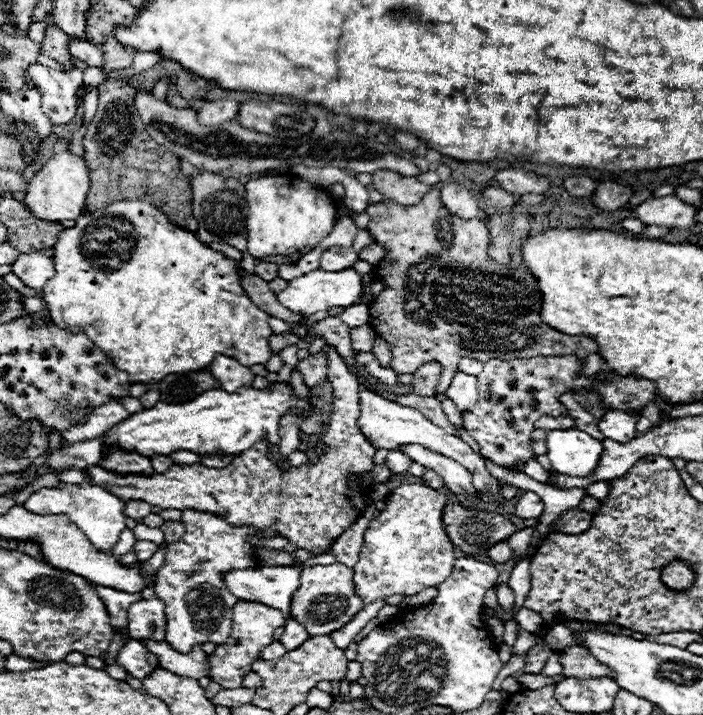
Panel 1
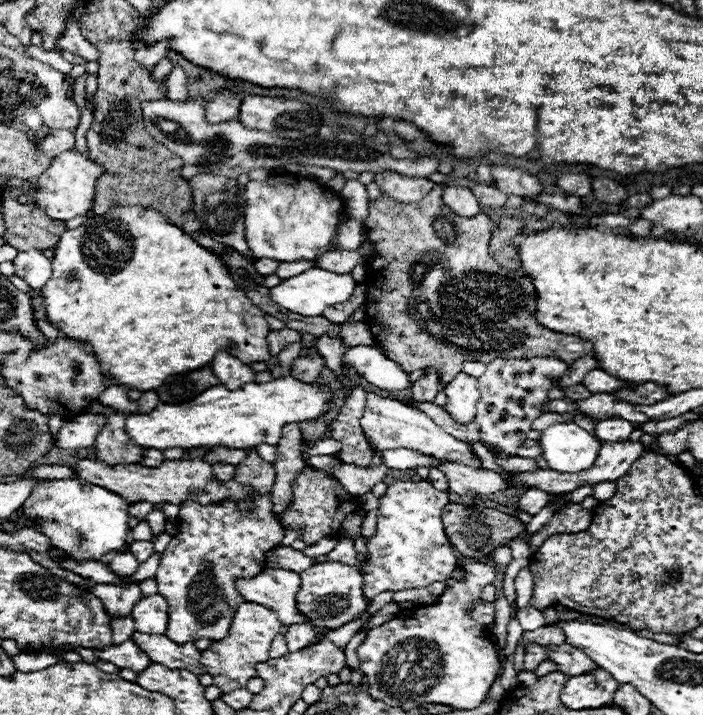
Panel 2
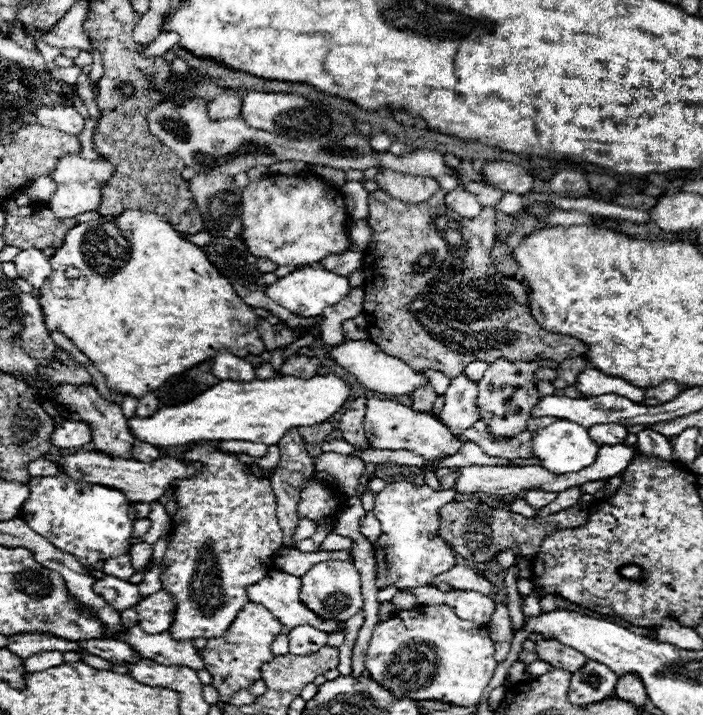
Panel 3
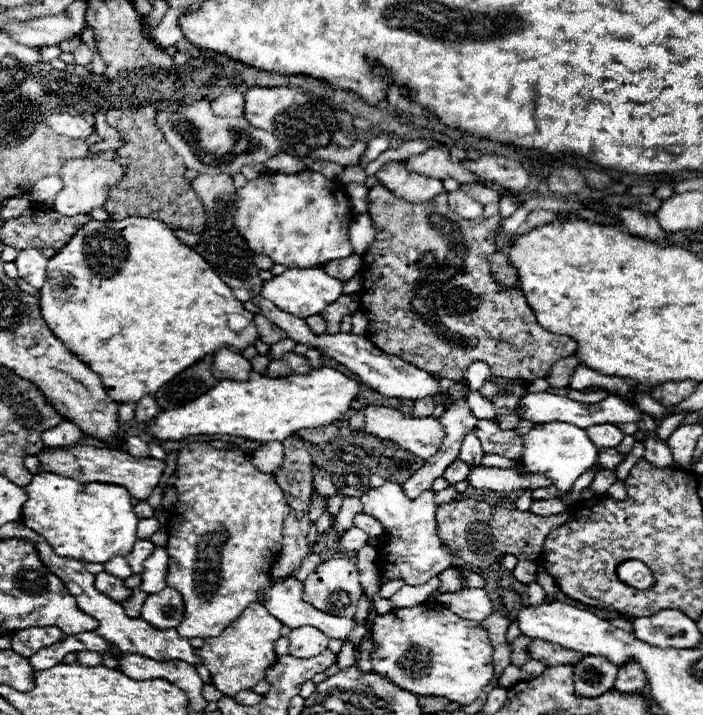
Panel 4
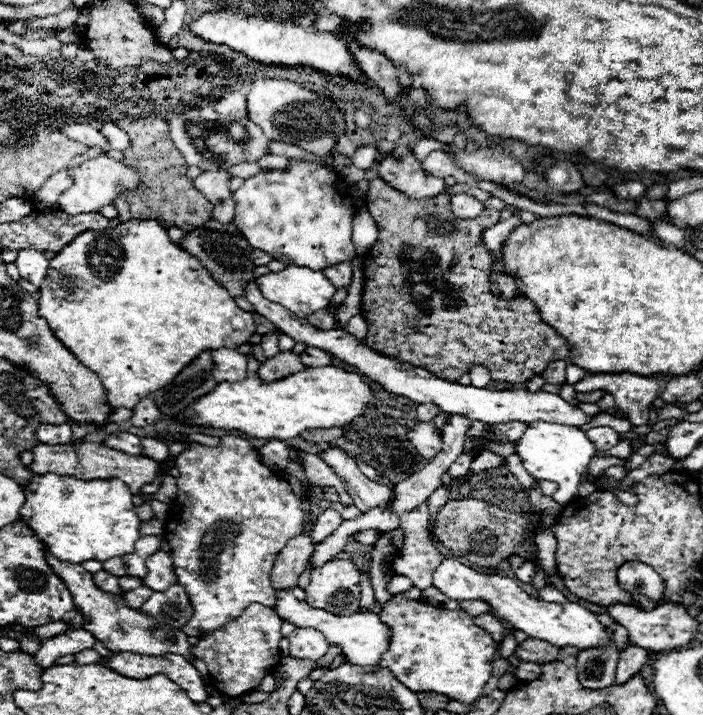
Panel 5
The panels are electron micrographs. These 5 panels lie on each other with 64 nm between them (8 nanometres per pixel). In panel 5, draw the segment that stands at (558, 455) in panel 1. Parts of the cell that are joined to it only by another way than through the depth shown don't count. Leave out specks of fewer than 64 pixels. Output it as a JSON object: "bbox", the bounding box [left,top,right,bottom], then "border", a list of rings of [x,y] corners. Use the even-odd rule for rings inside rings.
{"bbox":[516,422,596,504],"border":[[[532,422],[516,444],[516,452],[524,464],[524,468],[536,480],[550,480],[558,484],[558,492],[552,496],[560,504],[568,504],[578,496],[578,484],[588,468],[590,460],[596,456],[594,444],[586,438],[586,434],[576,426],[566,424],[550,424],[550,422]]]}

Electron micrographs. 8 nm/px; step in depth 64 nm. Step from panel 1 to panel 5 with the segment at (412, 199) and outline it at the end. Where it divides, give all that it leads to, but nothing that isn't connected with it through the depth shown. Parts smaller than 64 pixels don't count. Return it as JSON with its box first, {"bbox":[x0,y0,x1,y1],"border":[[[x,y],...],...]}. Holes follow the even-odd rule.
{"bbox":[378,144,446,198],"border":[[[402,144],[394,148],[394,158],[388,158],[378,166],[378,176],[408,198],[432,198],[446,190],[444,180],[426,174],[420,168],[420,162]]]}

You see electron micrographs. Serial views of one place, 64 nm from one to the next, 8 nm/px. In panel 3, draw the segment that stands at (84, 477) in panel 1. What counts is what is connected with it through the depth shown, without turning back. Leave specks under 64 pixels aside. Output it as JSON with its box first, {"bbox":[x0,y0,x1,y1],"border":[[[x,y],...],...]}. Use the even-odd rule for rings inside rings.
{"bbox":[28,458,62,478],"border":[[[38,458],[38,460],[30,462],[28,472],[30,472],[32,478],[34,478],[34,476],[38,476],[38,478],[42,478],[42,476],[60,476],[60,474],[62,474],[60,466],[56,466],[54,462],[48,462],[48,460],[44,460],[44,458]]]}

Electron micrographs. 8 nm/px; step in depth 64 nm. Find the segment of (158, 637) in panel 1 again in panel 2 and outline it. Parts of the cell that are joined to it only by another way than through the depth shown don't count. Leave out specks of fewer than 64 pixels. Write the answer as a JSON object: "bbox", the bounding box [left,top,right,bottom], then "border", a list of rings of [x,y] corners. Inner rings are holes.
{"bbox":[132,594,168,634],"border":[[[154,594],[148,598],[142,598],[132,608],[134,618],[134,630],[142,634],[164,634],[168,626],[168,602],[164,596]]]}

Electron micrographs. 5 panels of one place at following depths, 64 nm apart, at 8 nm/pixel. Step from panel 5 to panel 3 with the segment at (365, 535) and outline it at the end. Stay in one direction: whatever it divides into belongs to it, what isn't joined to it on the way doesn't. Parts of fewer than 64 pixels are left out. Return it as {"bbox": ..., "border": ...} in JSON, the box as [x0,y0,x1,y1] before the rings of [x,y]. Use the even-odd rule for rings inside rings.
{"bbox":[316,532,352,552],"border":[[[330,532],[324,542],[320,544],[320,548],[316,552],[328,552],[328,550],[344,550],[344,548],[352,548],[352,542],[344,536],[338,536],[334,532]]]}

